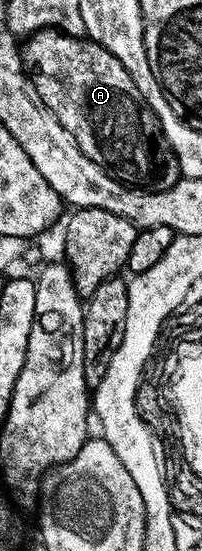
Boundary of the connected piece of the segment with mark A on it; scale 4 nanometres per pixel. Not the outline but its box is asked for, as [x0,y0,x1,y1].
[21,29,180,193]

